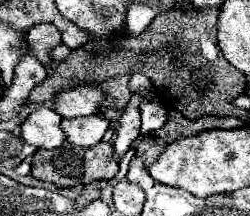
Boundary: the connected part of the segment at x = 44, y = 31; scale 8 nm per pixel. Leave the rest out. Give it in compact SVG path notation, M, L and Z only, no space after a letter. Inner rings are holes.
M34 25L32 29L28 29L28 33L26 39L32 45L32 53L40 59L42 65L48 65L50 49L60 43L60 31L54 25Z

